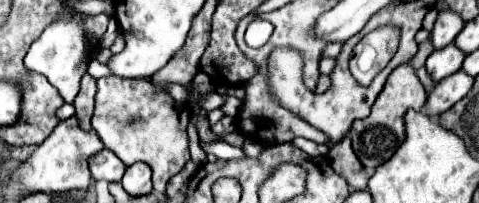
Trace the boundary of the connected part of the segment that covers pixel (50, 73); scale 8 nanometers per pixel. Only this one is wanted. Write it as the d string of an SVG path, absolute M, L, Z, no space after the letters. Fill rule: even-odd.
M58 18L52 22L42 36L30 46L24 66L30 72L38 72L42 76L48 76L48 82L60 92L60 96L68 102L74 104L74 98L80 90L80 80L88 72L88 62L90 62L90 44L84 28L84 20L80 18Z

